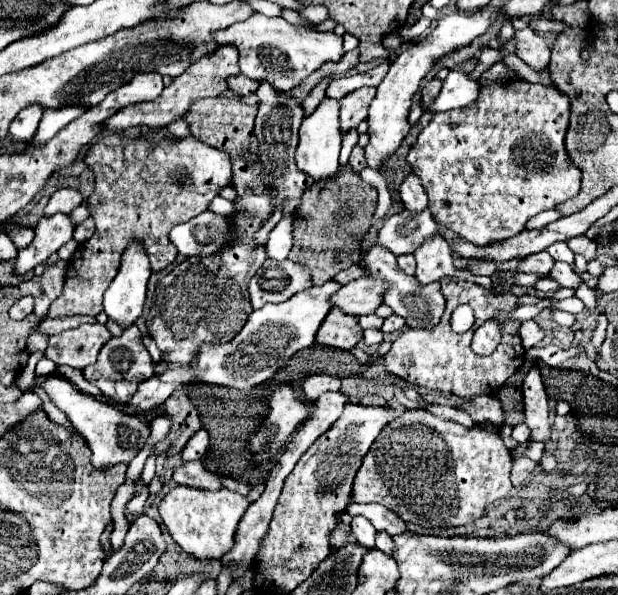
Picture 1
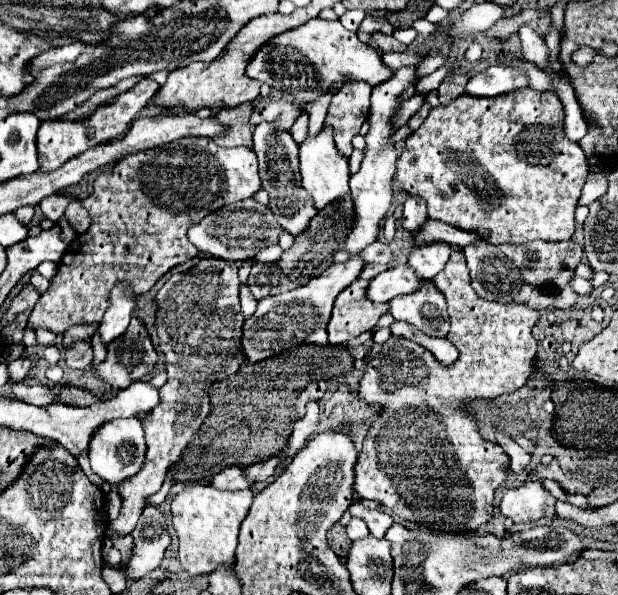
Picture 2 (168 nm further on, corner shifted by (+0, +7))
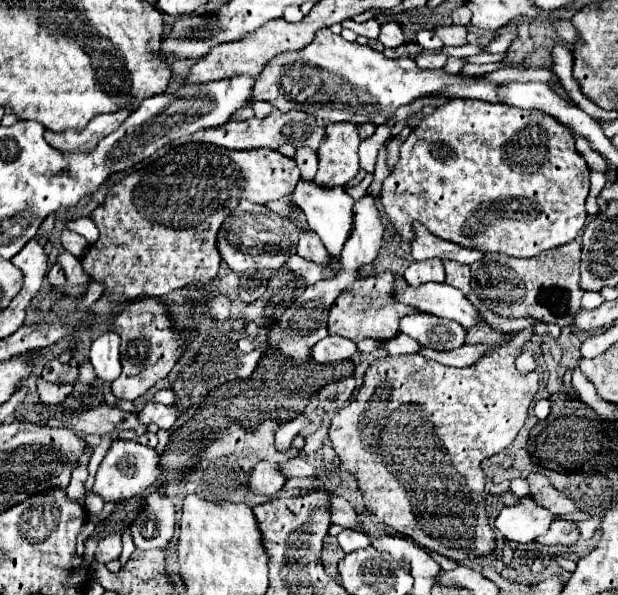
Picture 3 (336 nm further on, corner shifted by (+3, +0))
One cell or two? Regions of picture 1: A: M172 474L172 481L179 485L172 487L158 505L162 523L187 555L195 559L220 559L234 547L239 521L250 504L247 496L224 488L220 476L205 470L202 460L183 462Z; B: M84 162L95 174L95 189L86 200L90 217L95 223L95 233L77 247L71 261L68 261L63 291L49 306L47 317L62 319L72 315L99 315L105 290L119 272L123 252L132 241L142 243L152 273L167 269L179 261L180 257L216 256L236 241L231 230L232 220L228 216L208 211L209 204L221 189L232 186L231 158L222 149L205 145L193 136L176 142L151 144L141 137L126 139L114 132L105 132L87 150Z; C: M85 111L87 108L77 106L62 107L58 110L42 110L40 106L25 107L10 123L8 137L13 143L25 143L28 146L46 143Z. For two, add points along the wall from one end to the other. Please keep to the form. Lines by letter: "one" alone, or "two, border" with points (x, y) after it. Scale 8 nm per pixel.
A: two, border (178, 486), (186, 485), (209, 490), (224, 488)
B: two, border (207, 211), (204, 210), (177, 224), (168, 233), (180, 256)
C: two, border (43, 110), (34, 137), (28, 144)

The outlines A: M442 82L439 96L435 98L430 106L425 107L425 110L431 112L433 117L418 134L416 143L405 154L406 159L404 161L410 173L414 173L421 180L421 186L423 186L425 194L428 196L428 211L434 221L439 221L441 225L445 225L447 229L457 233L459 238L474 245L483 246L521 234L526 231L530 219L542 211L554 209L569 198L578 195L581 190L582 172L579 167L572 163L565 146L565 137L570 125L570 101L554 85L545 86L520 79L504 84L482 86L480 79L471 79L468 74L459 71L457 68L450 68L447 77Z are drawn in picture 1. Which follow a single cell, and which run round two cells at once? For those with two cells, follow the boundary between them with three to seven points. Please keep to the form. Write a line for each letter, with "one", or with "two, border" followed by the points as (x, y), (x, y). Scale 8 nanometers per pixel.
A: two, border (482, 86), (476, 101), (470, 105), (432, 113)

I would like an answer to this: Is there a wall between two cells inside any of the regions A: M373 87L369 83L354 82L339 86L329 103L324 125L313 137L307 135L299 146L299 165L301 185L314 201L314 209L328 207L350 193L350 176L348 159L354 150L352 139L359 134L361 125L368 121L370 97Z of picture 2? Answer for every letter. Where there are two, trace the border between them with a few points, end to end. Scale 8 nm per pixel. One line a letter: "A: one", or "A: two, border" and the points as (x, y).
A: two, border (324, 125), (328, 124), (333, 129), (333, 142), (337, 150), (347, 159)

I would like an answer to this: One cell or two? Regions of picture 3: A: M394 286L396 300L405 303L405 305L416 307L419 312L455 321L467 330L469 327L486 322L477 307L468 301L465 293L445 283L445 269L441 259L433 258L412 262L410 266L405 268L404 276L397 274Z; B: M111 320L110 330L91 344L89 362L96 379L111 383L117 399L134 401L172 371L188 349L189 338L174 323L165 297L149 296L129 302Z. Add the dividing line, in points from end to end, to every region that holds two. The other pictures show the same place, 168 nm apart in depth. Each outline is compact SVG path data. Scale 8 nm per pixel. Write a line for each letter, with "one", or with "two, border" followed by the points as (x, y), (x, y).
A: two, border (403, 276), (413, 286), (425, 282), (444, 283)
B: two, border (110, 330), (116, 333), (120, 339), (119, 357), (121, 362), (121, 373), (111, 384)

